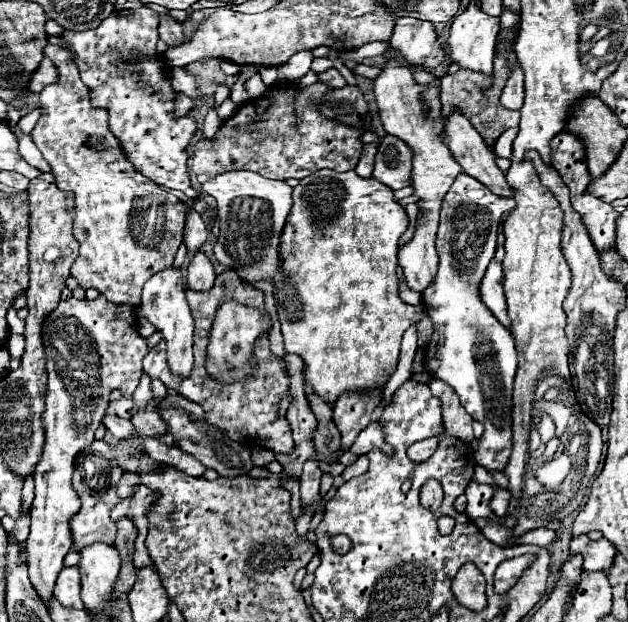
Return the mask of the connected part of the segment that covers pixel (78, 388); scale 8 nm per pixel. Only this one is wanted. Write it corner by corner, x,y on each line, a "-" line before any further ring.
105,296
95,300
63,300
43,324
43,342
49,372
47,410
43,414
45,450
35,470
31,534
25,548
29,552
29,580
41,600
47,602
53,596
63,558
73,544
69,520
79,512
81,504
71,486
75,456
95,440
93,434
101,426
111,390
119,388
125,396
133,396
143,374
141,362
147,354
147,342
137,330
135,308
113,304

